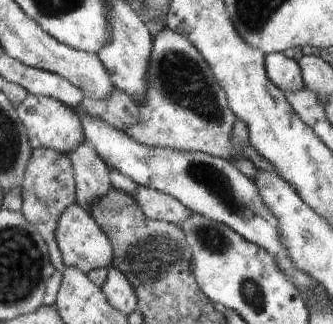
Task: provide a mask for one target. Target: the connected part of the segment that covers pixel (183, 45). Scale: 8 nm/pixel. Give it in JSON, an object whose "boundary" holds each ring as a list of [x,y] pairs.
{"boundary":[[[168,28],[155,34],[146,80],[144,100],[138,100],[125,90],[115,88],[105,99],[86,97],[75,111],[102,119],[137,143],[152,148],[173,148],[221,159],[231,159],[233,151],[243,150],[258,170],[277,174],[274,165],[256,153],[250,143],[242,149],[233,147],[231,131],[238,117],[232,112],[227,94],[219,85],[211,66],[189,38]]]}

